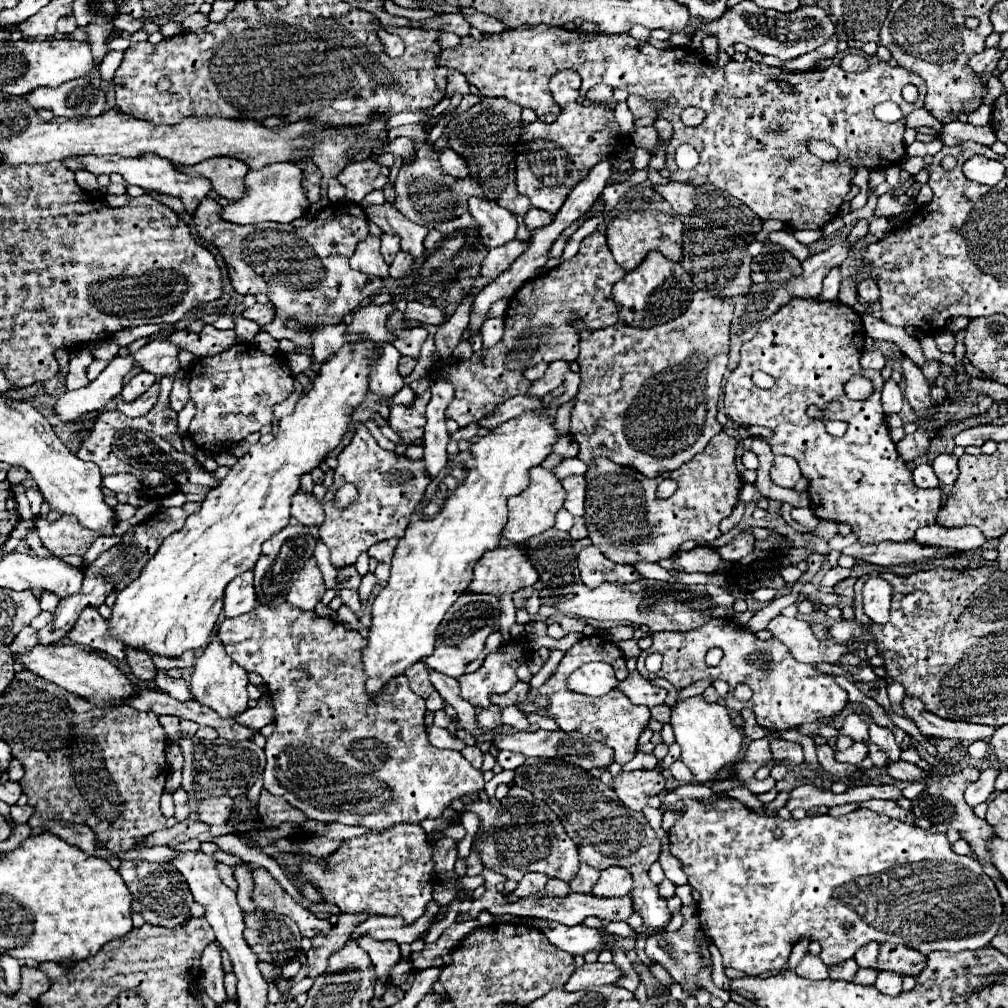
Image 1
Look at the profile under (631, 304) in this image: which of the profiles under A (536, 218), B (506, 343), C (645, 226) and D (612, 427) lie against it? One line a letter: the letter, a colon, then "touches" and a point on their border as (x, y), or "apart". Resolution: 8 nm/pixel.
A: apart
B: touches (613, 300)
C: touches (648, 253)
D: touches (660, 323)

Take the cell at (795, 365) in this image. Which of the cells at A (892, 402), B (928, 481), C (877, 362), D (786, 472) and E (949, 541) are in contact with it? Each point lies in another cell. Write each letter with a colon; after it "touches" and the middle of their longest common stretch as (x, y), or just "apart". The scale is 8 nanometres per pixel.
A: touches (881, 400)
B: touches (922, 487)
C: touches (866, 368)
D: touches (793, 459)
E: touches (922, 527)

